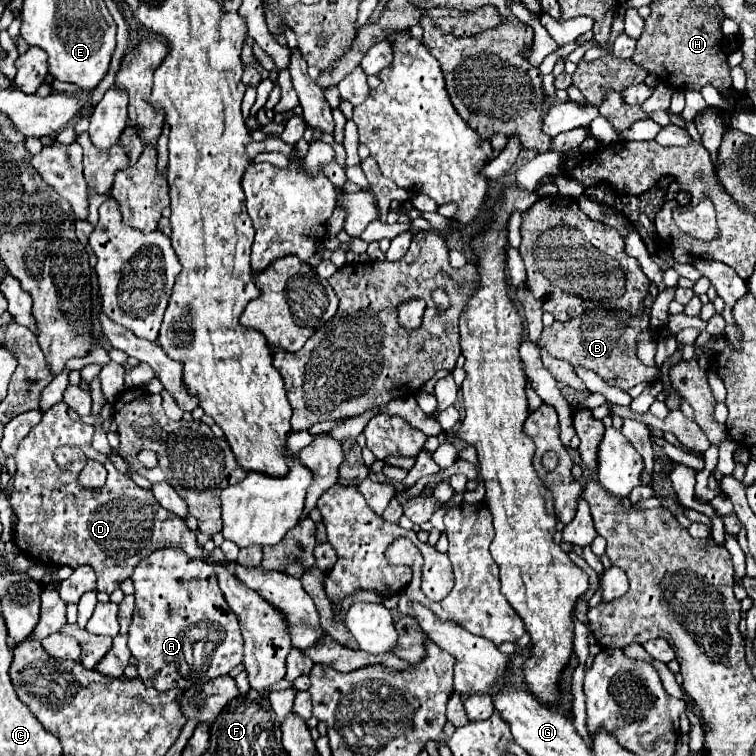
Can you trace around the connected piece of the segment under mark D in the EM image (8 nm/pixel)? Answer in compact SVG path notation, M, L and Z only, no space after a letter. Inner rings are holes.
M56 403L52 409L44 411L42 421L32 427L14 455L16 473L10 505L18 519L14 529L16 547L36 563L68 565L72 569L90 565L96 571L98 589L108 595L116 591L122 581L132 577L140 559L156 549L176 547L188 557L202 559L204 551L198 547L196 533L192 533L180 517L168 513L148 489L138 487L128 475L120 473L104 453L98 453L92 447L94 427L70 419L66 411L66 403ZM62 445L76 445L86 457L104 461L108 471L106 485L100 489L70 485L70 475L62 475L52 457Z

